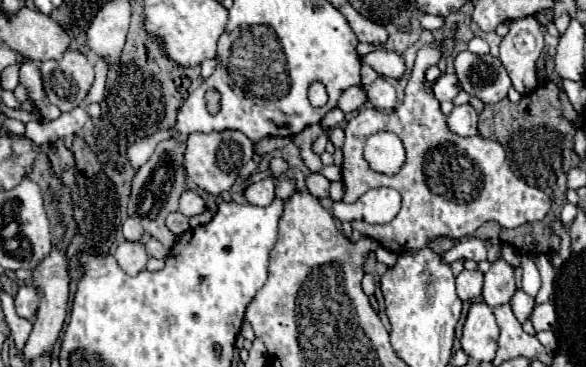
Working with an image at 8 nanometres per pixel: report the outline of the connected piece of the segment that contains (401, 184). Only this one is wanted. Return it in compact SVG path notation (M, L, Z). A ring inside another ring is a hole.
M434 40L418 50L416 64L408 78L406 94L400 106L396 106L392 112L360 108L344 128L346 142L342 146L342 178L346 194L342 202L354 204L370 188L380 186L396 188L402 196L402 208L392 222L374 226L354 220L352 228L378 240L384 248L396 254L404 250L420 250L430 238L436 236L448 236L456 240L472 236L488 220L496 220L504 228L518 228L526 222L542 220L550 210L550 198L540 188L528 186L512 172L506 150L500 142L482 136L456 136L448 128L448 118L442 114L440 102L432 96L432 82L424 78L424 72L440 62L442 44L444 40ZM380 130L396 132L404 142L406 164L396 176L372 172L362 156L366 138ZM396 246L400 250L396 250Z

